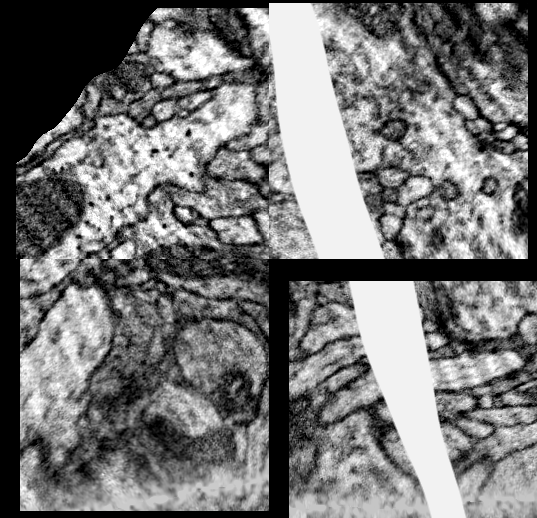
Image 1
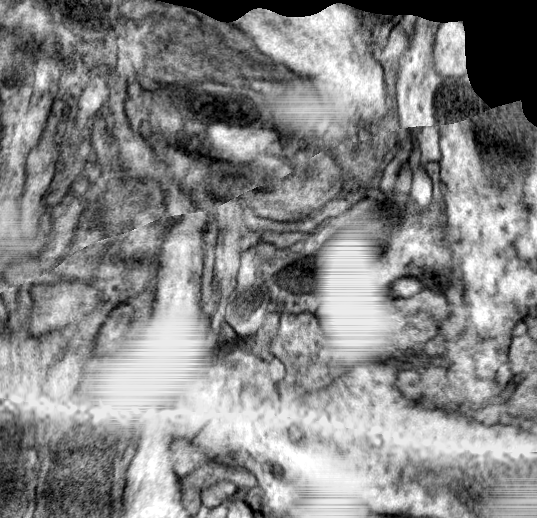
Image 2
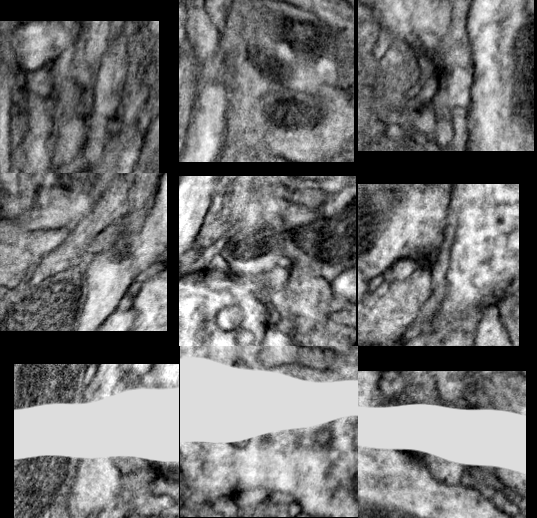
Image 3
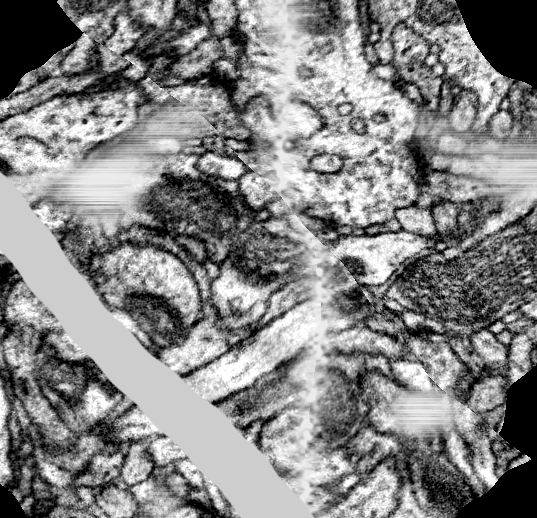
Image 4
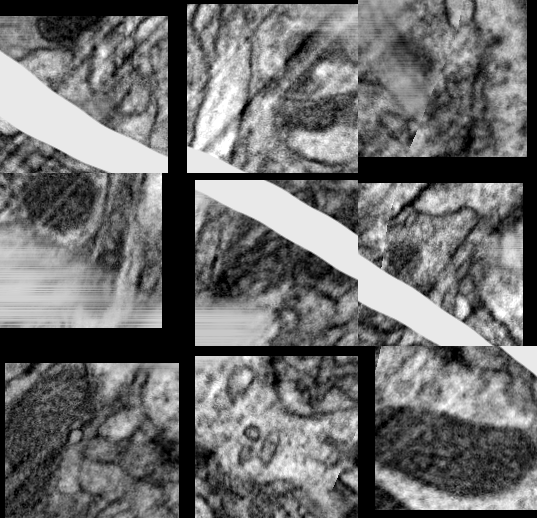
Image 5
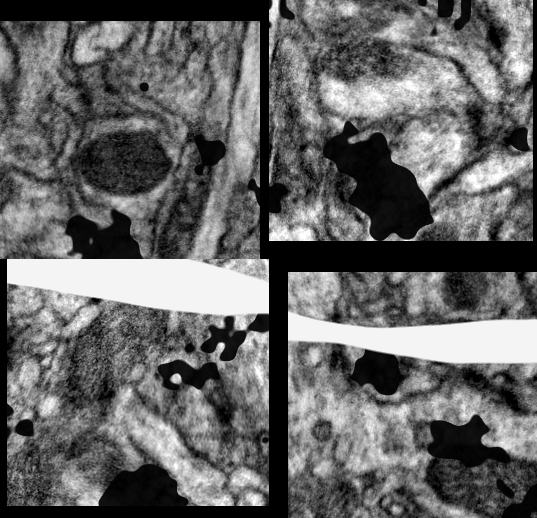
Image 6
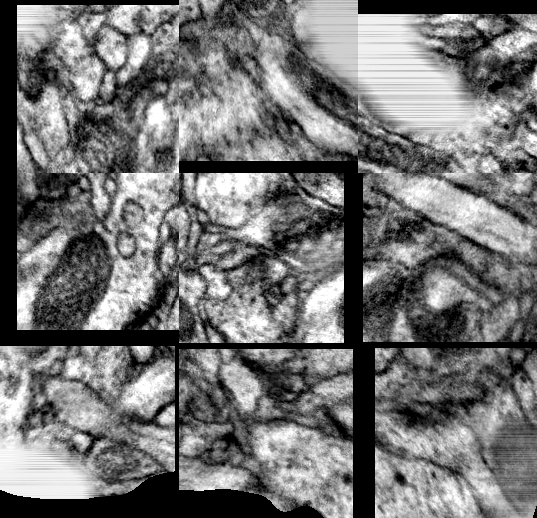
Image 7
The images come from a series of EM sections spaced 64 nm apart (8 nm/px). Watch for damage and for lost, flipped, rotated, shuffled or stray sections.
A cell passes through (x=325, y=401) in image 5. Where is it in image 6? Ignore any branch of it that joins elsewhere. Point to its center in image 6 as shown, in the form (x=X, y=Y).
(x=417, y=382)

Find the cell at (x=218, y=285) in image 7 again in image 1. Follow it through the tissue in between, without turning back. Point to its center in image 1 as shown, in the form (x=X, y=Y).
(x=231, y=230)

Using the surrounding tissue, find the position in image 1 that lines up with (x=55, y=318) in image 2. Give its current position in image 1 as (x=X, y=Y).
(x=465, y=445)

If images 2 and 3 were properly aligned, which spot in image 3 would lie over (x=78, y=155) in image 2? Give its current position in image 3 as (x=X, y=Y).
(x=145, y=77)

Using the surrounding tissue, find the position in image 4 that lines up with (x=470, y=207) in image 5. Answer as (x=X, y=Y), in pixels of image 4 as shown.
(x=138, y=118)

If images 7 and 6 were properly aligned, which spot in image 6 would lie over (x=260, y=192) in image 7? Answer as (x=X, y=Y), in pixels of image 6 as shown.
(x=278, y=219)

